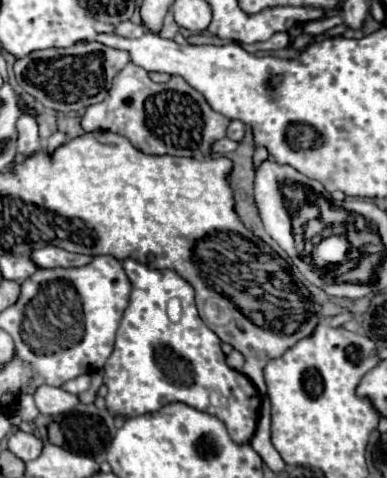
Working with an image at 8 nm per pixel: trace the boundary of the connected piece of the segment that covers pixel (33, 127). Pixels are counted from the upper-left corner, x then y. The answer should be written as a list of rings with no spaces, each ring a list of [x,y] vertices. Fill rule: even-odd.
[[[22,109],[20,119],[16,121],[16,131],[18,131],[18,151],[22,155],[28,155],[28,153],[34,153],[34,151],[42,149],[36,119],[30,117],[30,113],[26,109]]]

